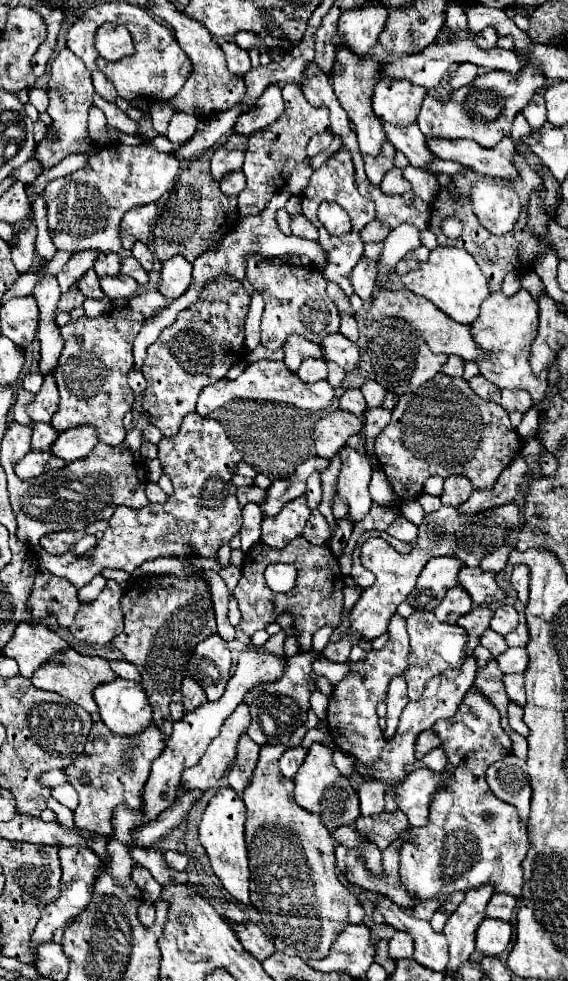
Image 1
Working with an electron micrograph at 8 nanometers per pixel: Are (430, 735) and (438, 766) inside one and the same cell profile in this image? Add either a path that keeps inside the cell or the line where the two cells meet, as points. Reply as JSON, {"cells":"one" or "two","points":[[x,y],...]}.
{"cells":"two","points":[[417,761],[420,761],[426,754],[428,754],[428,752],[430,752],[430,750],[441,747]]}

